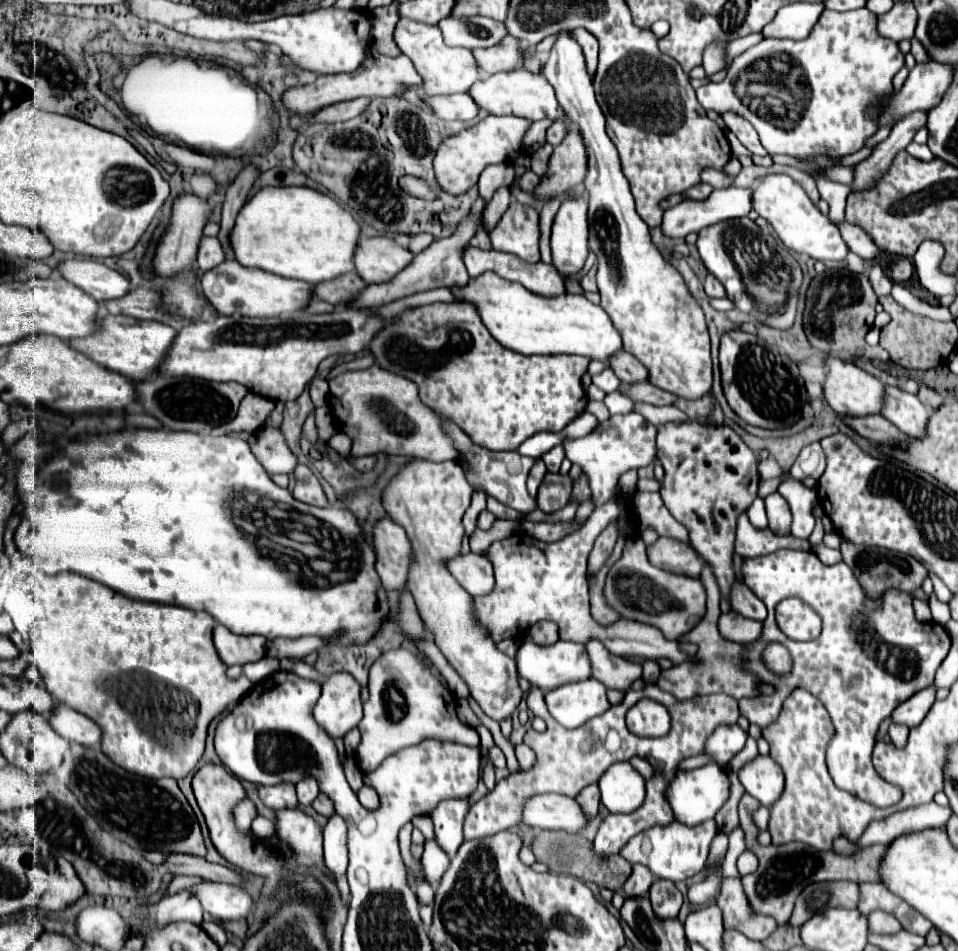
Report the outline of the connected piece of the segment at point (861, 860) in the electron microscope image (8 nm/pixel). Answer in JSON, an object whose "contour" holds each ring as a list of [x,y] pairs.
{"contour":[[[747,792],[739,800],[739,822],[745,830],[745,840],[747,848],[755,852],[759,858],[759,868],[755,874],[749,874],[743,878],[743,890],[749,900],[749,906],[757,910],[763,916],[775,918],[777,924],[787,922],[791,916],[791,910],[795,906],[795,898],[803,892],[805,886],[813,882],[823,882],[823,880],[851,880],[851,882],[877,882],[877,868],[879,860],[885,854],[885,844],[873,844],[869,848],[859,850],[857,854],[851,856],[839,856],[835,852],[819,852],[811,846],[805,846],[801,842],[791,842],[785,846],[759,846],[757,844],[757,828],[751,820],[751,812],[759,808],[761,804],[755,802]]]}

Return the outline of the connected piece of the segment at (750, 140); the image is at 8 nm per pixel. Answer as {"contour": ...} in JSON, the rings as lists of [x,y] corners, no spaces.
{"contour":[[[725,112],[723,114],[723,120],[727,124],[727,128],[739,138],[739,142],[751,152],[751,154],[759,154],[759,156],[765,156],[767,150],[761,146],[759,142],[759,136],[755,132],[755,128],[751,124],[747,124],[741,116],[733,114],[733,112]]]}

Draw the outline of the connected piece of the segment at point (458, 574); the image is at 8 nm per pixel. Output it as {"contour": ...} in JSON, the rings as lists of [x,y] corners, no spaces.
{"contour":[[[459,556],[447,562],[447,570],[451,570],[453,578],[471,594],[481,596],[489,594],[495,586],[493,566],[483,556]]]}

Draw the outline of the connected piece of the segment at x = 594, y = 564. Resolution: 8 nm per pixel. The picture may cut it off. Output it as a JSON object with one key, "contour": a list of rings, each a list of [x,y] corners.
{"contour":[[[613,520],[613,522],[609,522],[609,526],[603,530],[603,534],[597,536],[595,546],[593,546],[591,554],[589,554],[589,570],[591,570],[591,572],[603,566],[603,562],[609,558],[613,546],[615,546],[617,538],[619,538],[619,524]]]}

